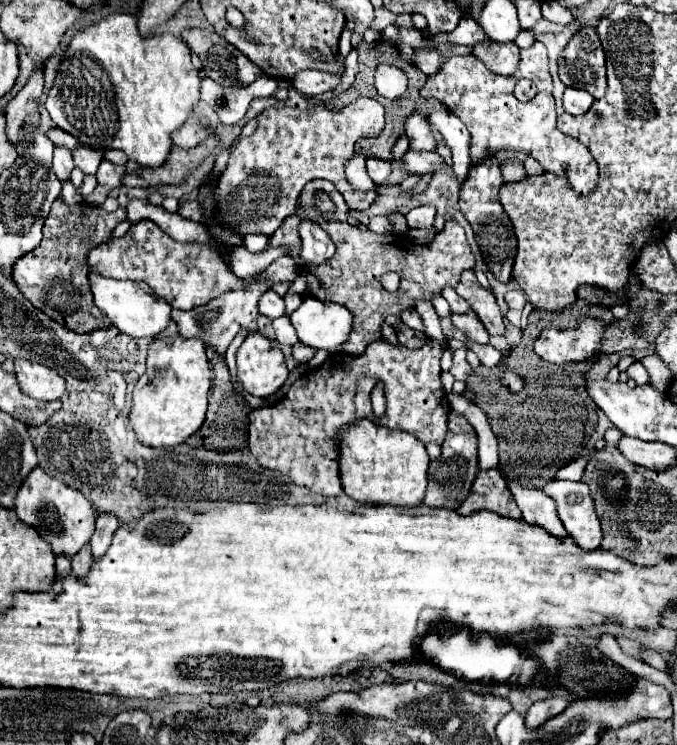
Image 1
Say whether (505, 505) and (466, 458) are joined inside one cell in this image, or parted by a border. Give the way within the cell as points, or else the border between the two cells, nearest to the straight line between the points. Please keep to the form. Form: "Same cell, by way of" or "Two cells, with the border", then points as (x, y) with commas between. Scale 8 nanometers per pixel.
Two cells, with the border (457, 511), (457, 508), (469, 495), (473, 482), (480, 470)

